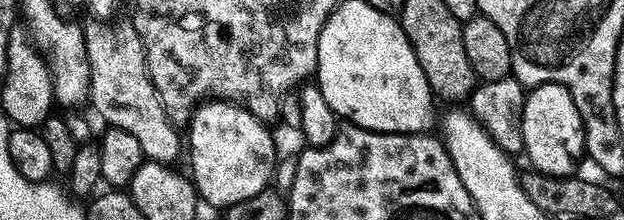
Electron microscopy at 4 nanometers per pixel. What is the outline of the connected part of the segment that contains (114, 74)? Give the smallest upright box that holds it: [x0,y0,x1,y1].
[84,23,182,164]

